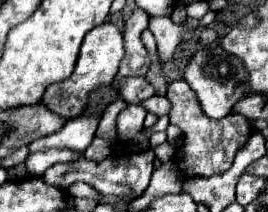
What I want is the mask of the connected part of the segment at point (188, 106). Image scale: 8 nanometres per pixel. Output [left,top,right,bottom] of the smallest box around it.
[168,82,250,178]

